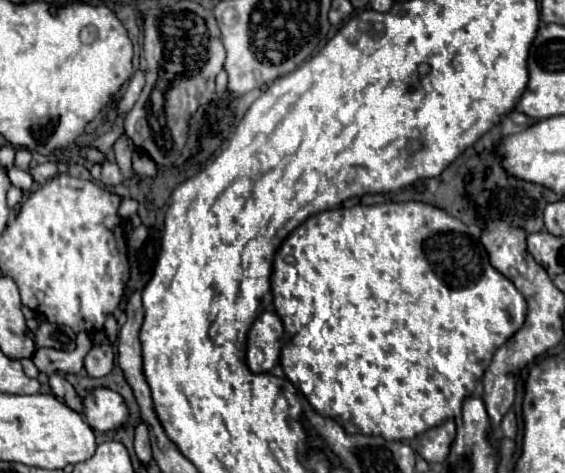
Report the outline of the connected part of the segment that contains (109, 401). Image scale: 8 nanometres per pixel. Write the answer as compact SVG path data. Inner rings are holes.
M96 389L84 399L86 423L96 431L120 431L128 425L128 405L112 389Z

